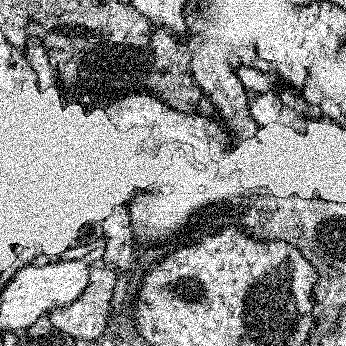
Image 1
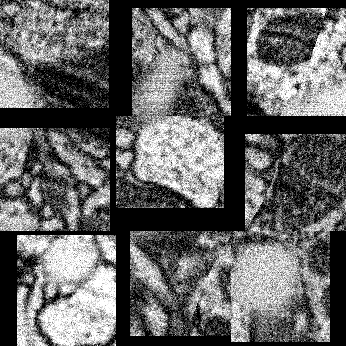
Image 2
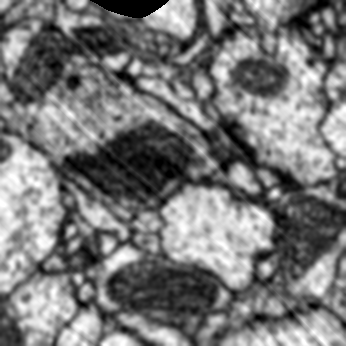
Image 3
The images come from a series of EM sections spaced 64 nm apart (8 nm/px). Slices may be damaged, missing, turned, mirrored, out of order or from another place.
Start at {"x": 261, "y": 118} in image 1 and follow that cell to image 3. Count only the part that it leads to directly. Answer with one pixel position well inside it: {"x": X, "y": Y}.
{"x": 241, "y": 175}

